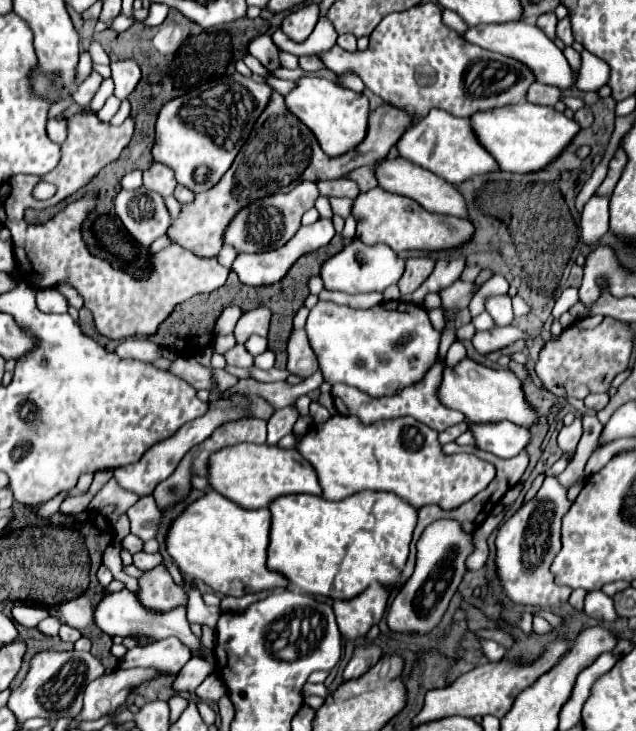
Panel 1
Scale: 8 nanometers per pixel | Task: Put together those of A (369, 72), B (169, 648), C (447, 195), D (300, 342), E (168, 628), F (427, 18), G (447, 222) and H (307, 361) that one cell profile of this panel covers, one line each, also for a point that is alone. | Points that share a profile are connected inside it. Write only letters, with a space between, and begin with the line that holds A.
A F
B
C
D H
E
G

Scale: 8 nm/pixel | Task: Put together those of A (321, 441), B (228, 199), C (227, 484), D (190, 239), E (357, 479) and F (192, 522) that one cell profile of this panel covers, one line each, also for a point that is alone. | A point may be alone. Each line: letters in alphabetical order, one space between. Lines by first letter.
A E
B D
C
F

